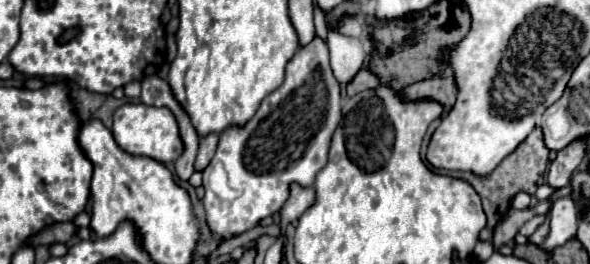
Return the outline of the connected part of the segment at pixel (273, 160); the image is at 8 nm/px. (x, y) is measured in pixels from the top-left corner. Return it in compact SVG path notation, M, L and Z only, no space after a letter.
M319 35L313 37L311 43L303 45L293 59L287 63L287 73L285 81L281 87L277 87L263 103L259 105L257 113L243 125L243 127L227 127L219 135L219 147L215 153L215 161L221 161L229 173L229 185L233 185L235 191L239 191L239 197L233 201L219 199L211 189L207 187L205 181L205 211L207 211L207 223L211 231L219 237L233 237L235 233L243 233L259 223L263 217L271 217L281 209L289 195L289 183L299 183L303 187L313 185L315 175L319 169L325 167L327 163L327 151L331 143L331 135L335 127L339 125L341 119L341 87L337 79L331 73L329 67L329 49L327 41L321 39Z

